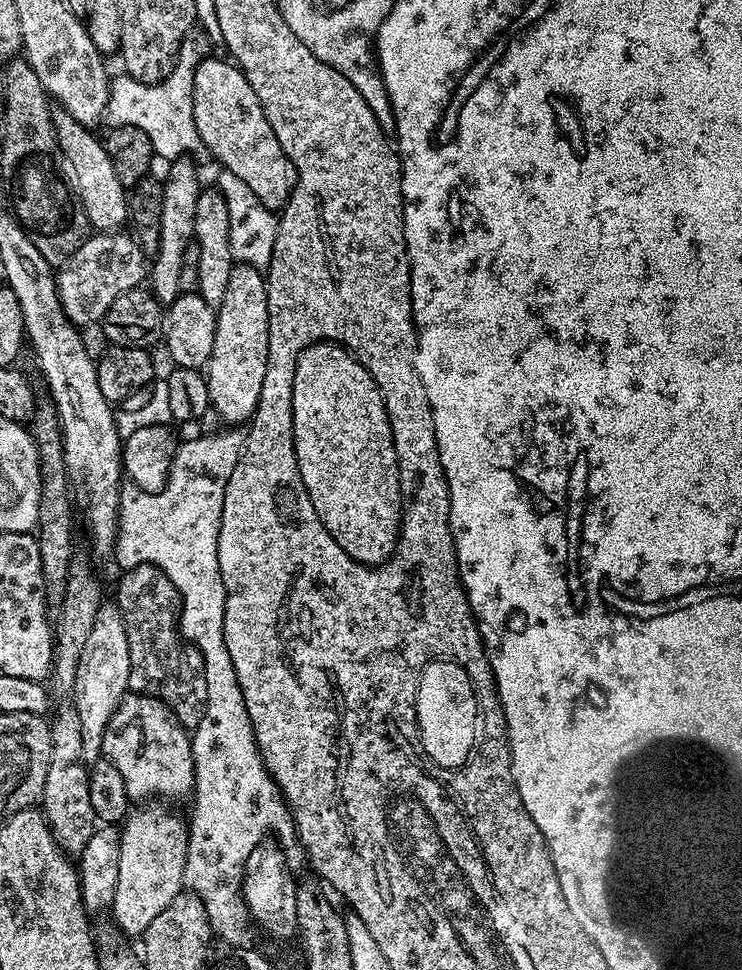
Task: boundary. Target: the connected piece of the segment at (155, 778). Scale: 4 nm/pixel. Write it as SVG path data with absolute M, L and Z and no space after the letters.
M123 696L106 726L102 756L118 769L118 774L122 774L129 801L148 802L151 796L165 796L172 800L193 791L196 767L192 761L189 729L183 728L163 700L154 696Z

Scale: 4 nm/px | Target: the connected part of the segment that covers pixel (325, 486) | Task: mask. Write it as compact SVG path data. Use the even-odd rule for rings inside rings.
M321 342L319 344L309 344L306 350L300 352L298 362L294 366L294 378L292 379L292 437L294 446L292 454L298 462L300 471L300 483L306 490L308 502L314 506L316 518L322 522L325 533L330 537L333 544L337 544L341 553L347 559L356 561L360 566L379 566L384 561L391 558L396 550L396 541L402 535L402 521L400 518L400 491L402 481L396 461L396 451L394 450L394 440L388 421L388 408L384 404L384 393L374 382L372 375L361 366L353 353L347 347L335 342Z

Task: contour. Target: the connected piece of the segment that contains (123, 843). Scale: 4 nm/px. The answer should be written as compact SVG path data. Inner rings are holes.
M152 806L141 807L144 808L141 812L133 811L123 821L118 854L118 890L114 890L110 909L117 926L126 935L136 938L143 937L146 926L150 926L156 915L162 914L162 910L166 910L166 906L170 906L170 902L174 902L176 895L185 887L183 870L186 868L188 824L164 808L148 807Z

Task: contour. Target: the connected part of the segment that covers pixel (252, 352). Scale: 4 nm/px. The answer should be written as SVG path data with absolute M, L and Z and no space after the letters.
M236 264L230 270L226 294L216 312L213 352L206 365L209 405L225 425L240 426L251 421L254 410L260 407L269 346L270 314L265 273L254 266Z

